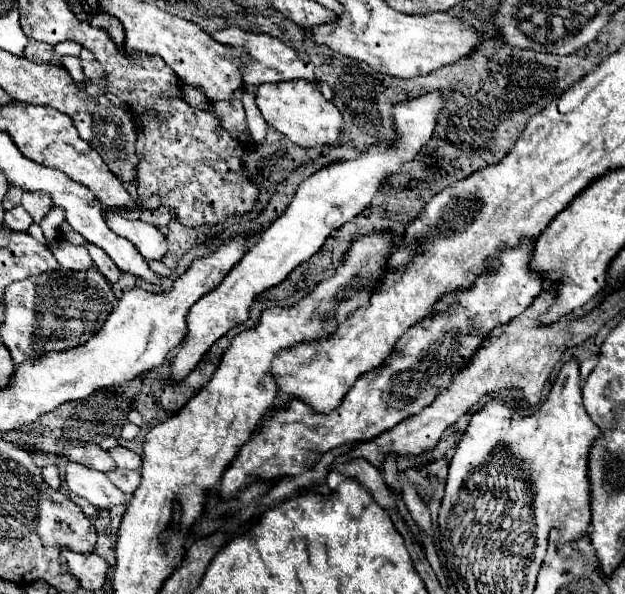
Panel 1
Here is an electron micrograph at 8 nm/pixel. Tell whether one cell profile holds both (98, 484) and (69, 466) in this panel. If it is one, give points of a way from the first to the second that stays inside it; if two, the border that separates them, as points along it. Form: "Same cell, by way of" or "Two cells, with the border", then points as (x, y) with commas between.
Same cell, by way of (84, 477)

